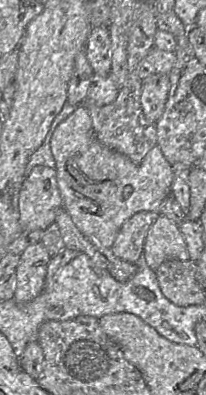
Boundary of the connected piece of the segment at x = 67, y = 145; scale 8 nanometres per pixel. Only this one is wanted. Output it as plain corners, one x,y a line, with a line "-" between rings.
80,105
55,129
50,139
55,159
57,185
62,207
68,212
76,227
96,246
110,248
123,223
136,213
159,211
164,200
171,195
173,167
156,144
144,158
135,163
126,155
101,143
95,136
89,109

